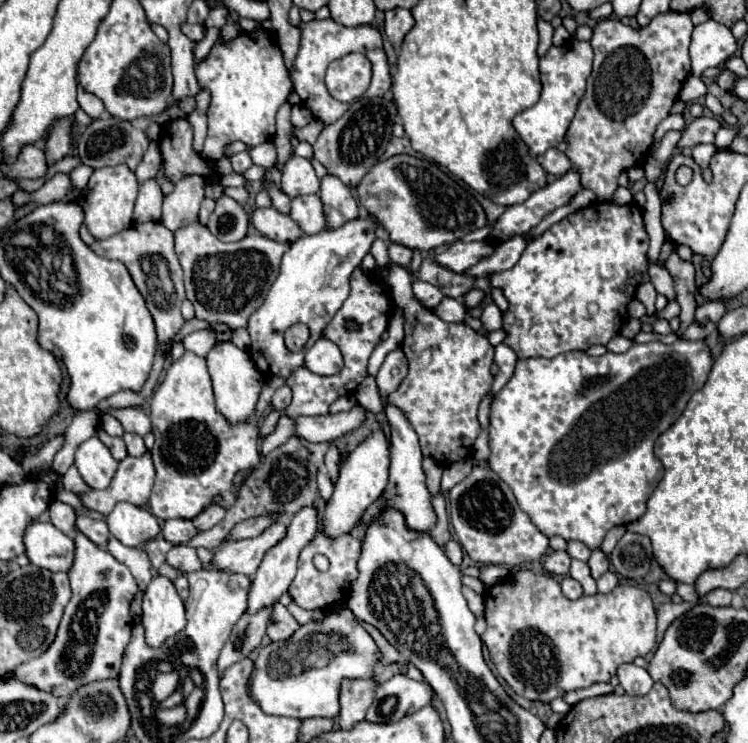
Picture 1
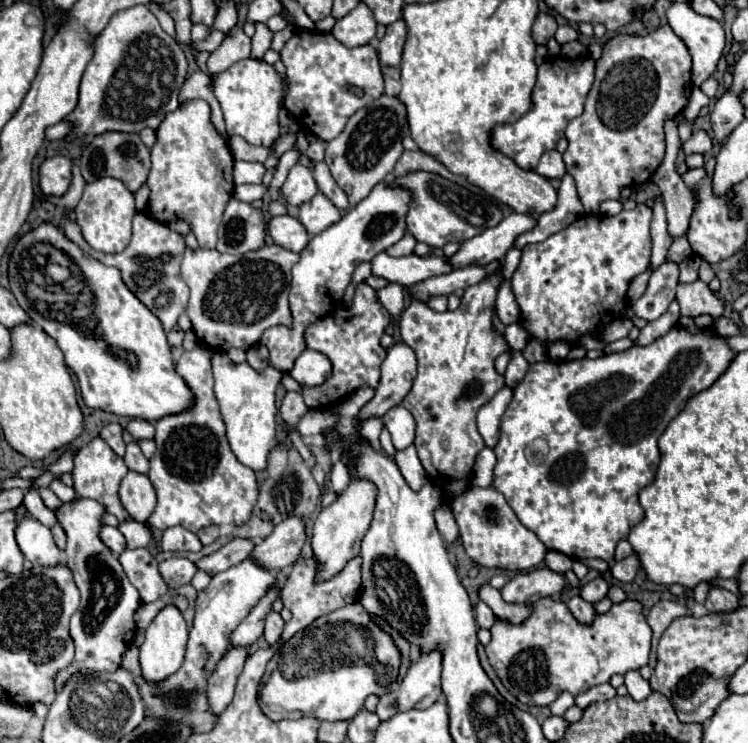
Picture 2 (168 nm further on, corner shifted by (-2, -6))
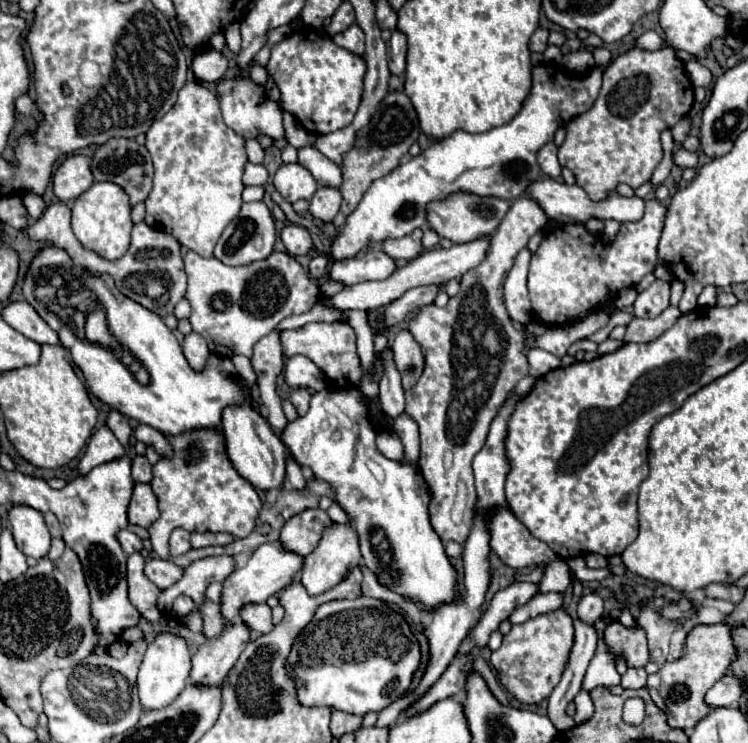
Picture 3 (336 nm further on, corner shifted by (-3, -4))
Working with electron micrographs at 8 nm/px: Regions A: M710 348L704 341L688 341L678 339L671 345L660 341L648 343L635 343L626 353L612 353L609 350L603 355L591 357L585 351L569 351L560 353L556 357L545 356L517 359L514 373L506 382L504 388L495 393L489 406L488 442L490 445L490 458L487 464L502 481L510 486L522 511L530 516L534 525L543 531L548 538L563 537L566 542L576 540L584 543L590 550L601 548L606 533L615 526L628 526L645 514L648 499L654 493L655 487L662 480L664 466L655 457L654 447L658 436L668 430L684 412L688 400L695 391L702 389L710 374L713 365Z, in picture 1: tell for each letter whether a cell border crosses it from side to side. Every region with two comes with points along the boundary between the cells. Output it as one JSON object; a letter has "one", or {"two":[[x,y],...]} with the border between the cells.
{"A":"one"}

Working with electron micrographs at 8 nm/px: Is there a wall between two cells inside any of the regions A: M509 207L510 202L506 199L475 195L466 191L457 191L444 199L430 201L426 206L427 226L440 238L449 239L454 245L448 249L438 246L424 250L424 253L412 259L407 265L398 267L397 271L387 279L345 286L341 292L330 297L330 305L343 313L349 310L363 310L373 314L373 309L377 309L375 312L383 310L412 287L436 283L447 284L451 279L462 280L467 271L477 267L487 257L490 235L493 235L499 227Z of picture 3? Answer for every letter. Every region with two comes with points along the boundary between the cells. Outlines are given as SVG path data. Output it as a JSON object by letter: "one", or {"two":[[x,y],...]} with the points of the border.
{"A":{"two":[[489,236],[483,235],[467,242],[454,244]]}}

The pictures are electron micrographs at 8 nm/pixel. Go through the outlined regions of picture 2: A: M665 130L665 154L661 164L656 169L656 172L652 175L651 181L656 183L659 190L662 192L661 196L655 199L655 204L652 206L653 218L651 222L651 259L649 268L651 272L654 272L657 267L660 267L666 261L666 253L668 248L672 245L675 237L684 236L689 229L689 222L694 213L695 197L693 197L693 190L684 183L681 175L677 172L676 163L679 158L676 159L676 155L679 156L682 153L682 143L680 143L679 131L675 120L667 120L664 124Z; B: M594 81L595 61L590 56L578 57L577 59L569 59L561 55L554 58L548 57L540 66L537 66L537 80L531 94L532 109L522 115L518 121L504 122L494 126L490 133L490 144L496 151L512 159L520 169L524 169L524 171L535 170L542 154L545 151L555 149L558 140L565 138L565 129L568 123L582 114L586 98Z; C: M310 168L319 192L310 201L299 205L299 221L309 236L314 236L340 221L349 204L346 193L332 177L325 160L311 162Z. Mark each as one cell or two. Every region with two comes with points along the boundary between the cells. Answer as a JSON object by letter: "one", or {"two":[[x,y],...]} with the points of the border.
{"A":{"two":[[661,196],[667,221],[667,231],[673,238]]},"B":"one","C":{"two":[[319,192],[331,202],[343,211]]}}

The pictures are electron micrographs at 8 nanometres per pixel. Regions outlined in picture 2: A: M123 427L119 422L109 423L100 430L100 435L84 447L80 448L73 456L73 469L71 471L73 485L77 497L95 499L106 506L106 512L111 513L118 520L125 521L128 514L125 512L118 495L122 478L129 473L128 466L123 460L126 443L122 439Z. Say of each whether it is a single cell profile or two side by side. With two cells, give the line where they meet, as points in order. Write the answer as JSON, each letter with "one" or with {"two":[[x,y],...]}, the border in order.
{"A":{"two":[[99,435],[110,447],[122,458]]}}

